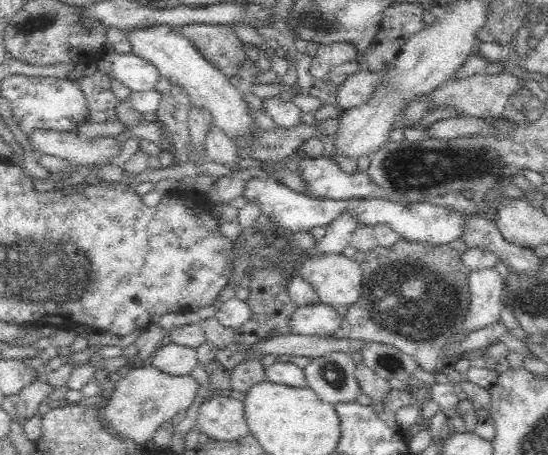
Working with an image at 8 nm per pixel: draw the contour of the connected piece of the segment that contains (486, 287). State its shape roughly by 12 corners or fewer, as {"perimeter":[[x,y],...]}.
{"perimeter":[[495,267],[468,273],[470,305],[461,333],[498,323],[503,278]]}

